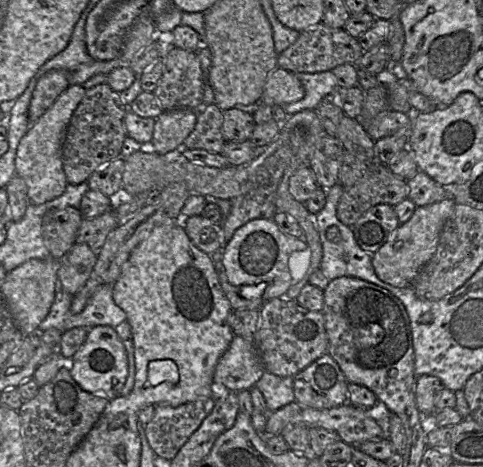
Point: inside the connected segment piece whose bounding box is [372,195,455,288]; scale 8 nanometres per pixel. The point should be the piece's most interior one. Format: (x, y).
(410, 246)

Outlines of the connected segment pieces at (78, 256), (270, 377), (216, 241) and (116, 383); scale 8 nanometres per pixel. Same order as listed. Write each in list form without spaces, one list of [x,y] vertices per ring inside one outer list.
[[[75,243],[60,261],[58,279],[62,289],[74,296],[89,279],[98,256],[85,243]]]
[[[264,371],[255,387],[262,393],[269,412],[295,401],[292,377],[280,377]]]
[[[202,215],[188,217],[183,227],[191,242],[206,254],[213,254],[226,242],[223,228]]]
[[[96,326],[87,330],[88,334],[85,342],[71,359],[71,376],[83,390],[98,396],[104,396],[109,401],[113,400],[120,396],[128,375],[125,347],[116,330],[110,326]]]

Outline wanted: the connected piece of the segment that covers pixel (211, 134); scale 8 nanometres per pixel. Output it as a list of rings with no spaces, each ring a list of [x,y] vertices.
[[[215,104],[204,105],[198,111],[193,131],[183,142],[183,148],[203,149],[221,154],[226,143],[222,134],[223,111]]]

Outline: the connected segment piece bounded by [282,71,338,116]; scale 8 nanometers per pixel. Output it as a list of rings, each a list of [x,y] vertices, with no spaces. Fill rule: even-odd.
[[[332,71],[294,74],[302,83],[305,96],[297,102],[282,106],[288,116],[304,110],[315,110],[324,96],[335,92],[338,88]]]

